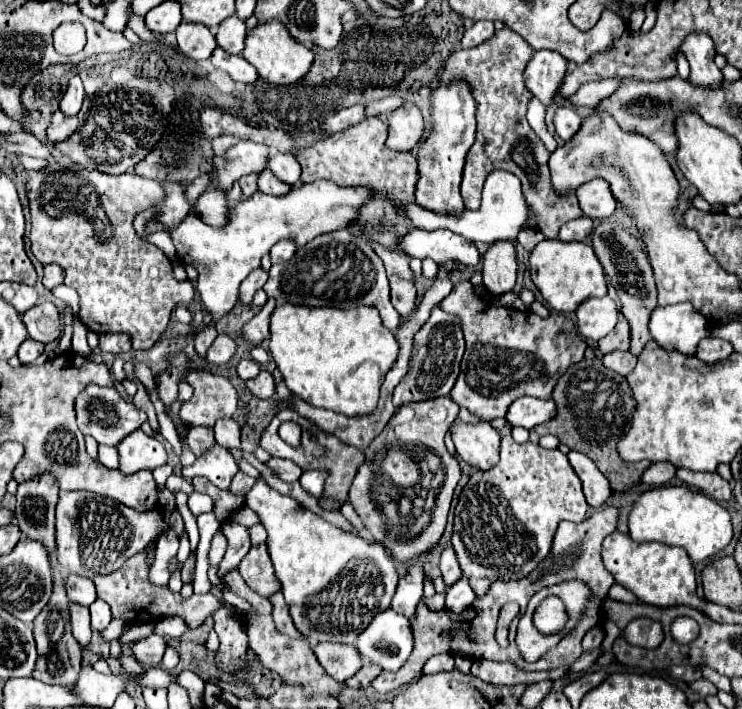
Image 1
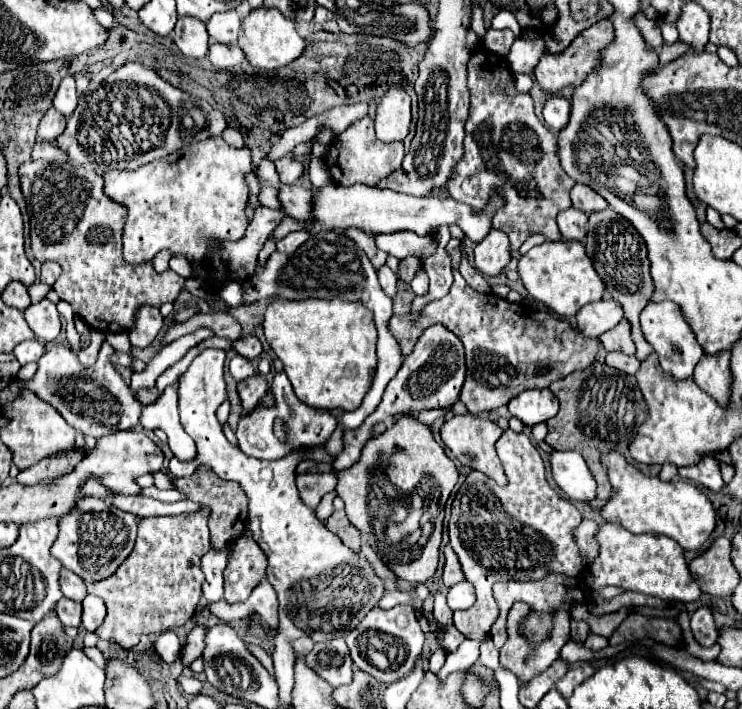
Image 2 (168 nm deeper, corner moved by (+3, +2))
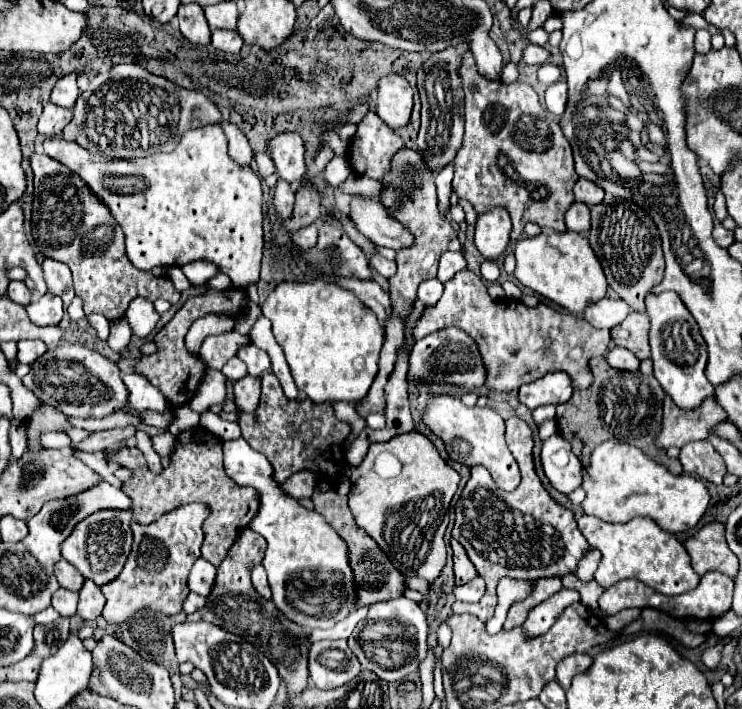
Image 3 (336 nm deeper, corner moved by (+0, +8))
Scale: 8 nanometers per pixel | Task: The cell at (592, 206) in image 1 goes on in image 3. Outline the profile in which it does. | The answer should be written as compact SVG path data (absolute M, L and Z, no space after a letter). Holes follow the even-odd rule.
M580 177L574 185L574 197L576 197L576 201L582 201L592 207L604 199L604 191L598 189L598 185L594 185L592 181L586 181Z

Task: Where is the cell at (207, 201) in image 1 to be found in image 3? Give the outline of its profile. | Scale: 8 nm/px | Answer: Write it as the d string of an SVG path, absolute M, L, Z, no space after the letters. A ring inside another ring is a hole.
M208 125L202 129L192 129L190 133L184 133L178 147L172 153L154 153L150 157L144 159L106 159L106 157L98 157L94 153L86 153L86 149L78 147L76 143L68 143L62 137L46 137L42 143L42 151L46 155L50 155L52 159L58 159L60 163L64 163L68 169L72 169L74 173L78 173L88 185L90 189L94 189L94 193L104 201L104 205L114 213L116 221L122 225L124 235L126 235L126 253L128 259L132 261L134 267L150 271L156 265L184 265L190 261L198 261L198 259L208 259L212 263L216 263L220 267L222 273L226 273L234 287L246 287L248 283L256 283L258 275L260 275L260 261L264 255L264 231L262 231L262 221L264 221L264 209L262 209L262 187L260 187L260 179L256 177L256 173L252 171L252 167L240 167L230 155L228 155L228 141L226 135L222 131L220 125Z

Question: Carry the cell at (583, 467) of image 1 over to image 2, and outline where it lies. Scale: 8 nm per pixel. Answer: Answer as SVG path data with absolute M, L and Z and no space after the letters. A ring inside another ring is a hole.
M553 451L549 455L553 481L569 501L595 499L595 479L585 465L585 459L575 451Z

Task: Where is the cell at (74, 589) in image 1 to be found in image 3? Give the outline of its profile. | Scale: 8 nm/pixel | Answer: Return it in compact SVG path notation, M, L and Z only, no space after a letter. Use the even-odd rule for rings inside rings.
M64 559L58 561L58 565L56 565L56 577L58 577L60 585L70 591L80 591L84 585L84 577Z

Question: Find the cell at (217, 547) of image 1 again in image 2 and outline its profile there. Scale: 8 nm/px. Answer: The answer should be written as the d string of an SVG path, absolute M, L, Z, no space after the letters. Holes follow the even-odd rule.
M201 507L195 513L145 517L139 523L135 549L123 565L111 577L87 583L87 591L101 597L107 605L105 623L97 629L101 639L113 639L123 649L133 649L141 635L177 629L195 615L203 583L199 561L211 549L207 517L207 507Z

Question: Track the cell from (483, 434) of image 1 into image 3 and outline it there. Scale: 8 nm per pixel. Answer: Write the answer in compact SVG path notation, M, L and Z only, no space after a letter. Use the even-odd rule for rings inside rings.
M442 395L428 405L422 419L432 429L434 435L444 439L452 461L468 465L468 467L484 465L492 473L496 485L504 491L512 491L518 485L518 481L520 481L518 463L514 461L512 453L506 449L504 419L496 411L492 411L490 407L468 409L460 403L460 399L454 399L450 395Z

